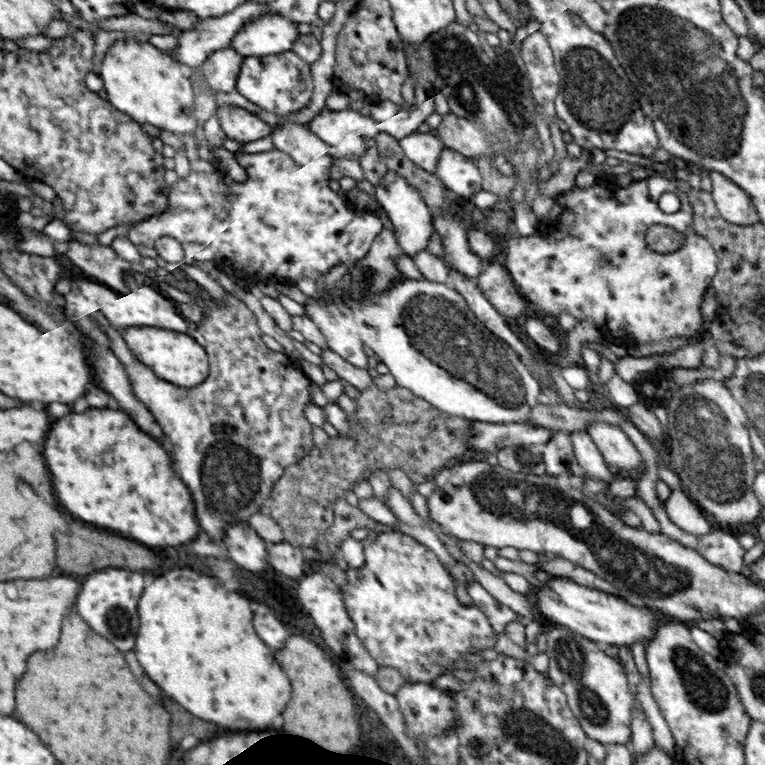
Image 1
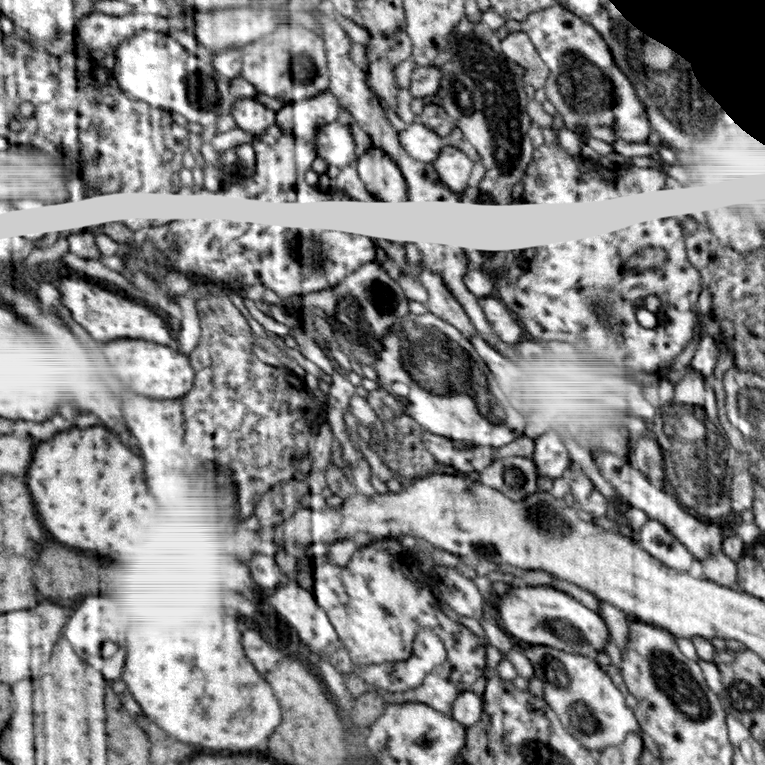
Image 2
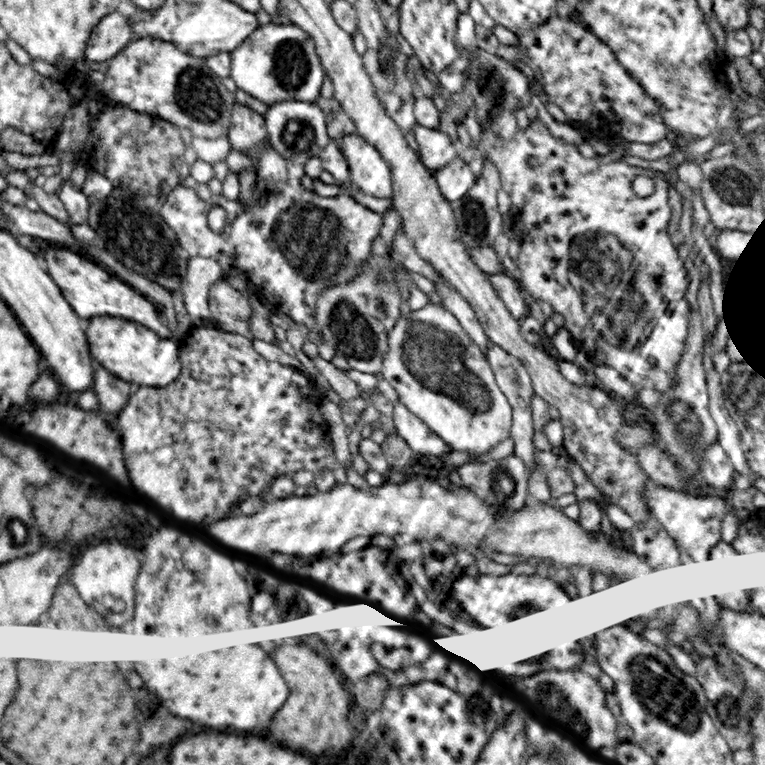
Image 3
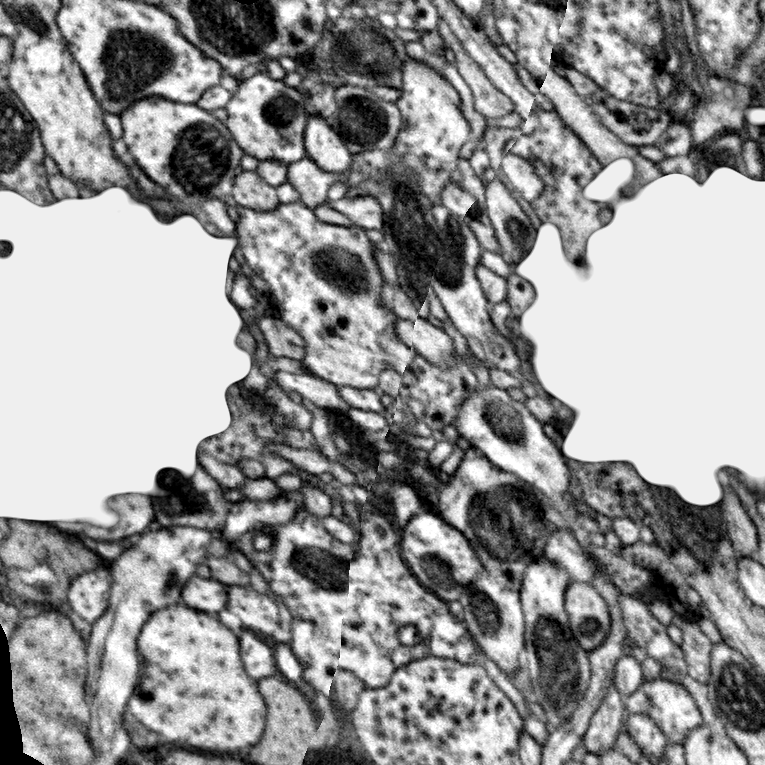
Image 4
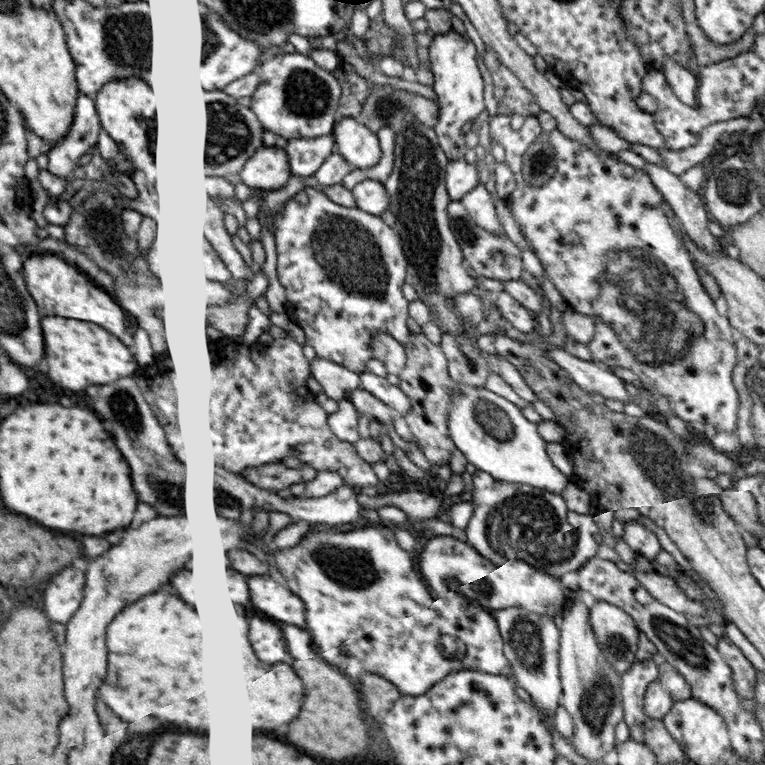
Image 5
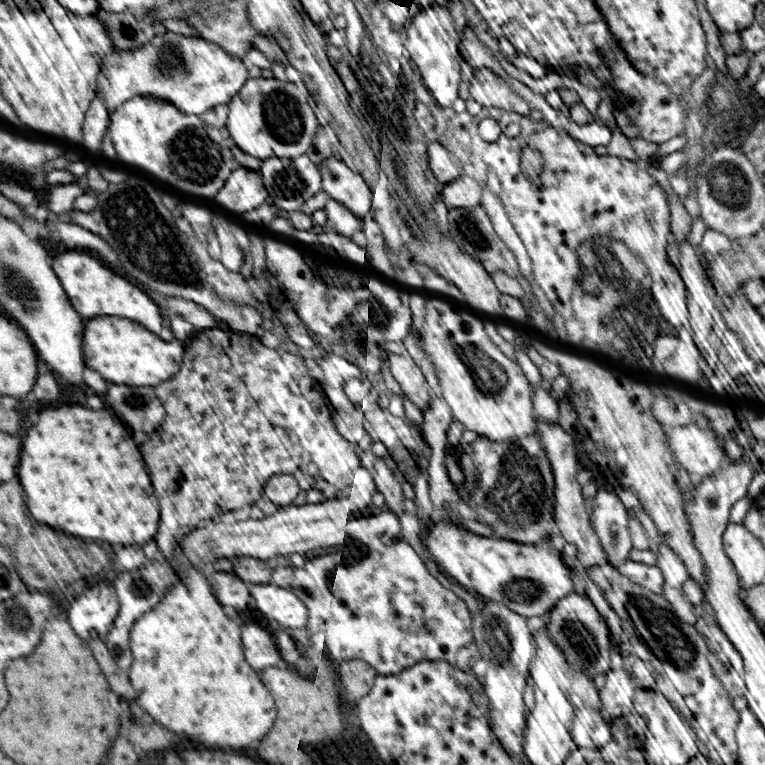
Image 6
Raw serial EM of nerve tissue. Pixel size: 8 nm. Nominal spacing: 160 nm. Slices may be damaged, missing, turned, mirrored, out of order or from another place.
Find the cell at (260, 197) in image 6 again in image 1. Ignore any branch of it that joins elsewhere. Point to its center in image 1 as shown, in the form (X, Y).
(241, 126)

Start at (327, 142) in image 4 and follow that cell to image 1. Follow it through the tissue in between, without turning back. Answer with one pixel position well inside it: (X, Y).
(414, 225)

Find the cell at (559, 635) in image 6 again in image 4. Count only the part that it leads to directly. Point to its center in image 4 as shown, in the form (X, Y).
(587, 611)

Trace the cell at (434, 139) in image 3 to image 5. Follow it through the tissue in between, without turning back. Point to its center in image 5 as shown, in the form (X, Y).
(460, 179)

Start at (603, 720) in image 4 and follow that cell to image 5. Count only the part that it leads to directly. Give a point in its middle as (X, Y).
(644, 672)

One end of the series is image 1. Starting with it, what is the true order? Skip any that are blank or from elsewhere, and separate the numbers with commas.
1, 2, 3, 6, 5, 4

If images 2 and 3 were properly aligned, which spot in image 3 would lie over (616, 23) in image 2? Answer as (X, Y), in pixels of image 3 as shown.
(614, 29)

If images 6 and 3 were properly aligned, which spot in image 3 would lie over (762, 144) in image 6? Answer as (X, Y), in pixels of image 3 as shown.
(761, 143)

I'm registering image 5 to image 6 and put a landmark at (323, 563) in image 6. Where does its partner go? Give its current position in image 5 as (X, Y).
(330, 559)

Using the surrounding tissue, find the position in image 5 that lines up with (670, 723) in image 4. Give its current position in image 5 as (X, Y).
(703, 732)

